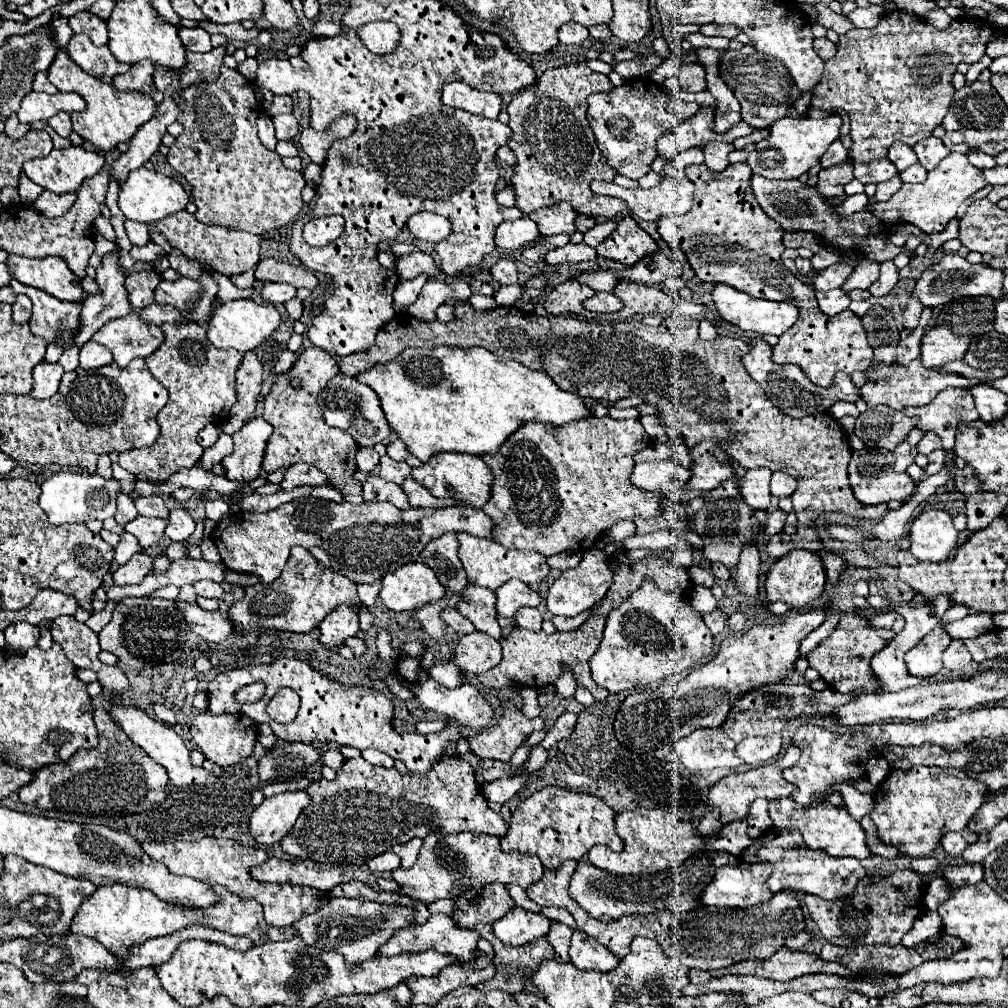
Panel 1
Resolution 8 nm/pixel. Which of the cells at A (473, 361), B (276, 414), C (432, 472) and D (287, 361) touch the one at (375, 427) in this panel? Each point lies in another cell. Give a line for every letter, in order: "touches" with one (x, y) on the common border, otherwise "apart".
A: touches (378, 399)
B: touches (322, 414)
C: apart
D: apart

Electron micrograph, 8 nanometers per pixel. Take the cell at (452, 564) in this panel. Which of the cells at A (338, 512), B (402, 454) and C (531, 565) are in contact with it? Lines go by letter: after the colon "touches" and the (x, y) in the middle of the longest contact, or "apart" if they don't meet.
A: touches (433, 539)
B: apart
C: touches (460, 558)

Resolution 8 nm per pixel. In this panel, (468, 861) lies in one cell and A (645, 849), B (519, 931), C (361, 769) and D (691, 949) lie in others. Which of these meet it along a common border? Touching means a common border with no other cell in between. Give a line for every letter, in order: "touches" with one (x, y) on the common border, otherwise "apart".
A: apart
B: apart
C: touches (462, 832)
D: touches (537, 881)

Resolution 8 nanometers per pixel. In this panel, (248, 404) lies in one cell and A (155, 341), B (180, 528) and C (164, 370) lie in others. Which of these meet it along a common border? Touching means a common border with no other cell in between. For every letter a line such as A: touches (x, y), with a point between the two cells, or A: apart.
A: apart
B: apart
C: touches (235, 390)

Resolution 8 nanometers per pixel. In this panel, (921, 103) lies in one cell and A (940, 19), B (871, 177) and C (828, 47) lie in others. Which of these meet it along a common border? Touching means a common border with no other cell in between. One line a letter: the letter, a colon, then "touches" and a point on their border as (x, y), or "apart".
A: touches (936, 27)
B: touches (868, 160)
C: touches (834, 56)

